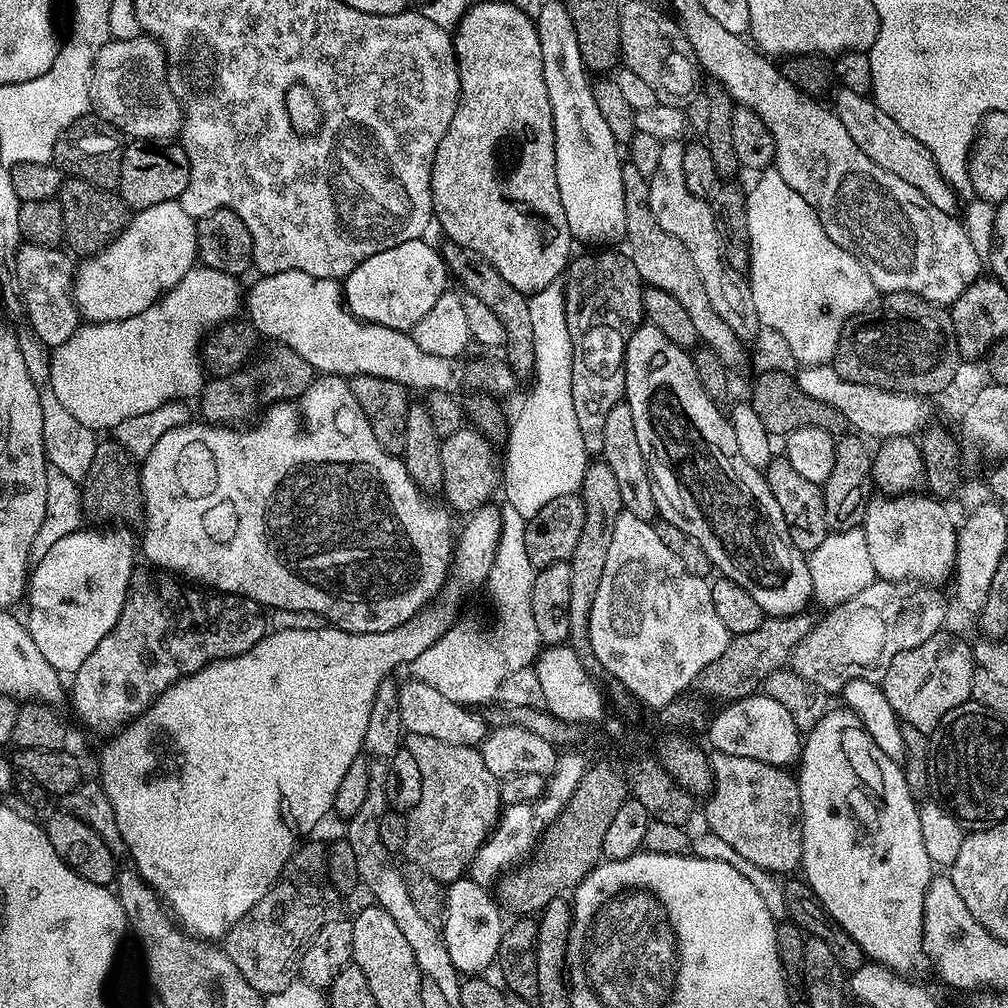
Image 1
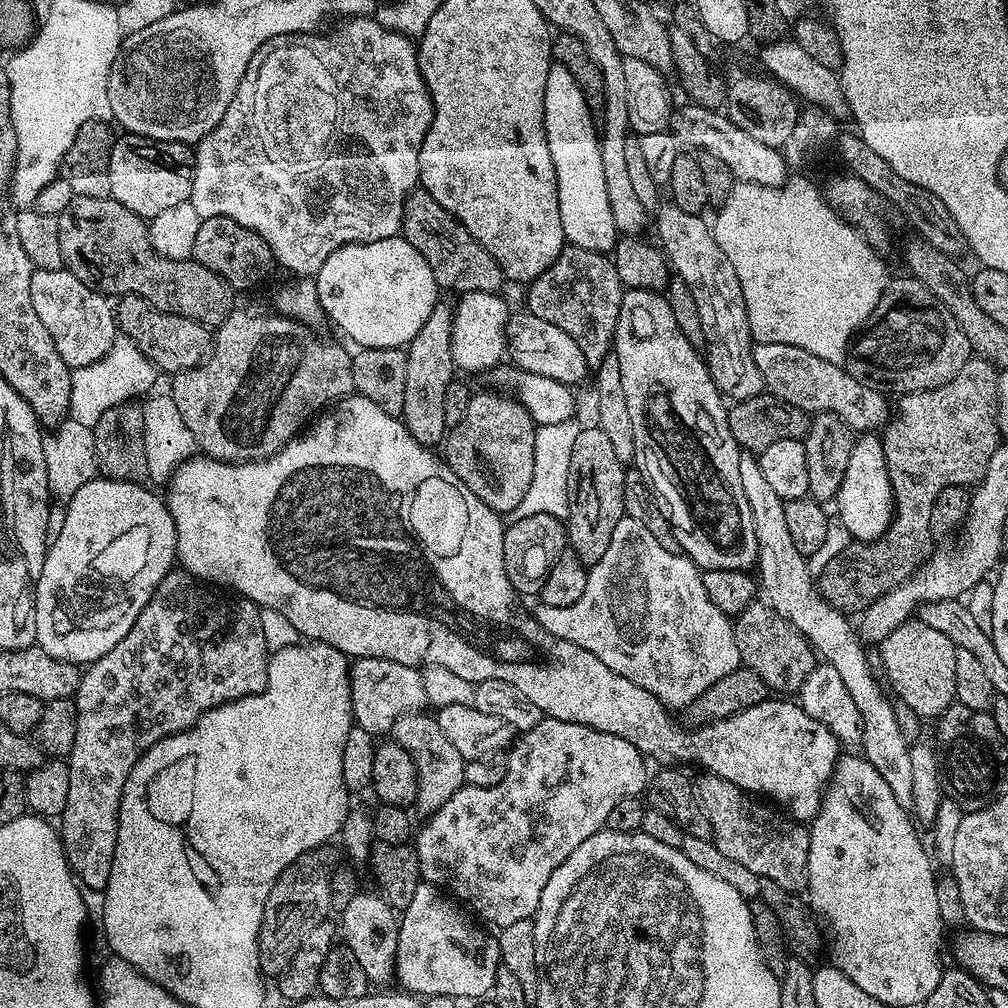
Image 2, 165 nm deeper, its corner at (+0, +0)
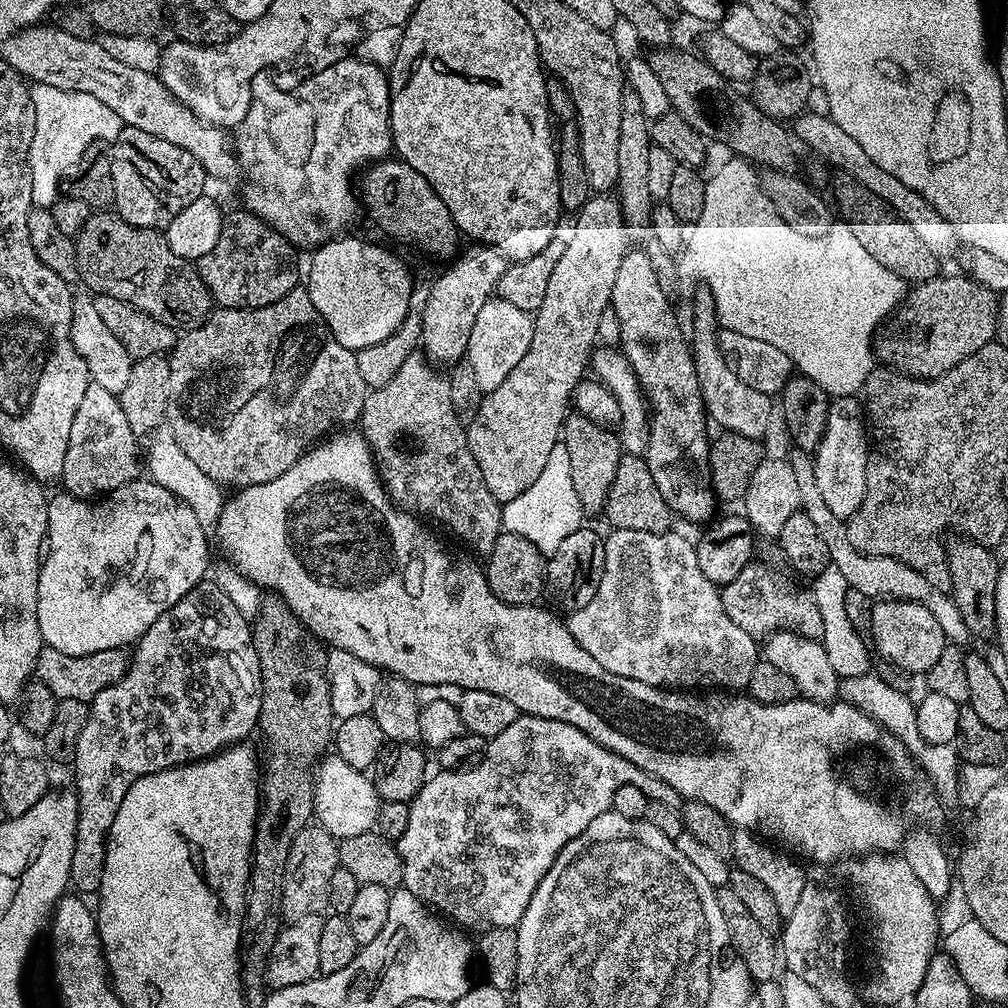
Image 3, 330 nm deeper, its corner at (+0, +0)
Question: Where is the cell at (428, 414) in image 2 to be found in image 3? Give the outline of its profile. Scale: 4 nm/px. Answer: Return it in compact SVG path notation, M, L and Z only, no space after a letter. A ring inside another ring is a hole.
M476 242L468 247L472 248L465 247L445 267L449 268L429 286L424 296L424 308L419 309L422 355L429 364L440 370L451 369L452 365L467 357L470 330L474 330L478 310L482 310L482 306L493 299L498 278L506 274L510 263L498 249L489 244Z

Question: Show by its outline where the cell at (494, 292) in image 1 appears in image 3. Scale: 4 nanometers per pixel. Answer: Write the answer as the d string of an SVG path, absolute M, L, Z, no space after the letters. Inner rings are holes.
M385 158L369 165L361 178L358 196L362 201L363 211L364 208L368 211L369 218L386 235L393 236L428 256L437 256L443 262L451 261L457 255L462 233L456 227L450 210L446 210L442 198L436 196L436 191L418 170L402 159Z

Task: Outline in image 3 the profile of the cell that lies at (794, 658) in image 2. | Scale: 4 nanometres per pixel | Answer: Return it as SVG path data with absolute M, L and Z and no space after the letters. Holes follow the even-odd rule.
M748 564L732 582L719 589L719 594L726 614L751 636L764 638L777 630L791 630L800 633L805 640L821 639L822 615L811 595L787 588L764 564Z

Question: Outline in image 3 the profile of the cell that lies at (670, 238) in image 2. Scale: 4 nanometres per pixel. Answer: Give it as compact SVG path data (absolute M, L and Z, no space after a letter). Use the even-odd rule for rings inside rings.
M701 290L692 300L692 332L690 328L690 347L692 349L692 361L694 370L698 374L698 386L704 399L705 413L710 417L713 425L721 424L719 427L726 432L737 432L746 438L760 440L768 432L768 423L772 420L772 404L769 393L762 390L754 390L754 386L746 386L742 378L738 378L735 368L732 367L727 355L720 349L720 321L716 318L716 303L711 292Z

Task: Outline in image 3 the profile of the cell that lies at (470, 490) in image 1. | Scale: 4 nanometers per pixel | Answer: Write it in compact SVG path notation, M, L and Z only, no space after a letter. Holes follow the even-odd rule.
M590 195L574 218L576 225L564 240L562 258L558 258L558 262L554 262L554 266L548 269L546 298L542 298L542 306L532 316L530 350L522 354L518 366L514 366L514 370L506 374L506 378L496 389L481 399L478 414L474 414L474 418L466 426L468 449L474 454L474 462L478 462L478 470L482 470L486 486L490 486L490 494L494 494L494 498L501 502L518 498L518 494L534 486L539 474L545 469L550 450L561 439L572 392L585 379L586 365L597 343L598 321L612 303L618 266L622 266L622 258L630 251L630 228L615 195Z

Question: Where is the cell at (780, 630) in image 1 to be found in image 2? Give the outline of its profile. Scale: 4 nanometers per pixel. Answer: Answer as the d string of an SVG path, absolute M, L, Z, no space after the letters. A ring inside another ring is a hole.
M973 358L966 362L966 366L962 366L962 370L958 370L958 374L954 374L954 378L950 378L950 382L946 382L942 386L938 386L934 390L926 390L925 392L905 392L899 397L900 405L895 405L894 419L885 424L882 429L882 441L884 447L884 457L888 463L888 477L890 478L890 486L892 487L892 503L894 505L894 515L892 524L885 530L884 535L879 540L865 540L863 542L851 542L840 554L830 559L826 563L826 568L822 570L818 577L818 587L820 595L830 606L837 608L839 612L852 614L852 611L863 610L870 607L875 600L882 598L890 590L894 590L902 582L906 582L911 576L918 571L929 556L934 551L934 537L930 530L930 510L934 510L934 498L938 498L938 494L942 494L942 490L946 486L975 486L979 484L982 477L986 474L990 458L994 454L994 450L1002 442L1000 435L1000 425L996 423L996 395L998 394L998 368L995 364L981 358Z

